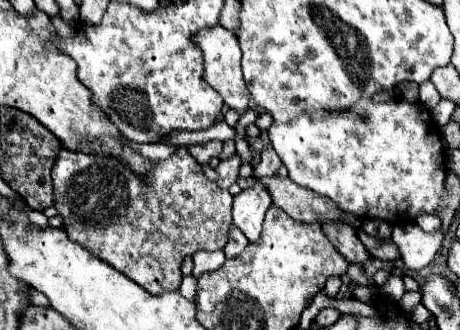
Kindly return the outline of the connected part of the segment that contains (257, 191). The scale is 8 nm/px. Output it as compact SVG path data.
M255 183L251 189L243 189L233 197L233 225L249 239L249 243L259 243L265 211L271 207L269 193L261 183Z

